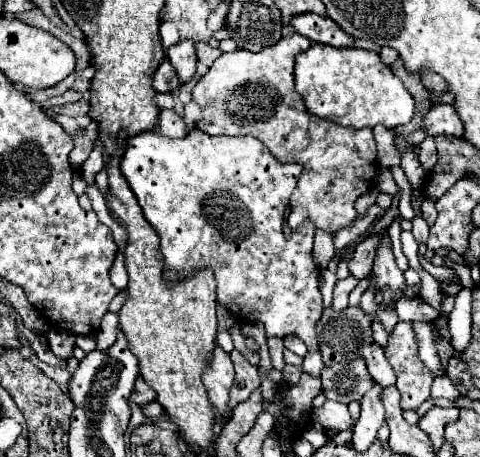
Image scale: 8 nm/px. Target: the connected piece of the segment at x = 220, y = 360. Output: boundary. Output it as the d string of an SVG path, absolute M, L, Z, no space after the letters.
M215 347L213 351L213 363L205 369L203 375L203 383L207 387L209 399L213 403L213 407L225 417L231 419L233 409L229 407L229 389L233 385L233 363L229 359L229 353L225 353L221 347Z

